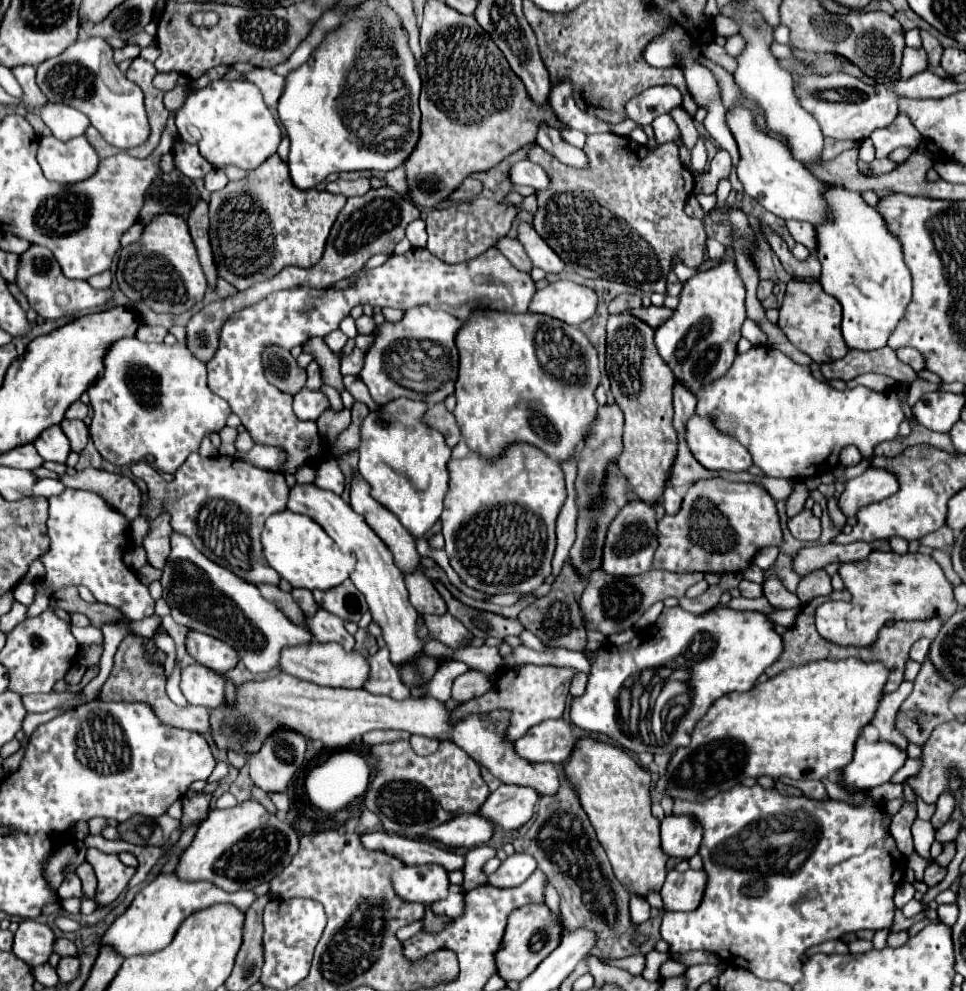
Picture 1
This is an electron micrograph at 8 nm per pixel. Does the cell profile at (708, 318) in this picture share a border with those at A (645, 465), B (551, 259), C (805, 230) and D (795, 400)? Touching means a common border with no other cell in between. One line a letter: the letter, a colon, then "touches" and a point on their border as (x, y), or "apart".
A: touches (661, 356)
B: apart
C: apart
D: touches (718, 377)

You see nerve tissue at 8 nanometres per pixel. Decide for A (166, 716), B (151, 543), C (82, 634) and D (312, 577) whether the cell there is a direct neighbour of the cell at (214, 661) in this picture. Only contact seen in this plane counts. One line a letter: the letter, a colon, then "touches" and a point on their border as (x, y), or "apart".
A: apart
B: apart
C: apart
D: apart

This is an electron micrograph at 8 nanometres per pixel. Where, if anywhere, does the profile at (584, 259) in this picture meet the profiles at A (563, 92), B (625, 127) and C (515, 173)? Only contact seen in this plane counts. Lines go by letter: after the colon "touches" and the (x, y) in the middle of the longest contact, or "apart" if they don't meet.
A: touches (597, 133)
B: touches (618, 134)
C: touches (544, 172)

